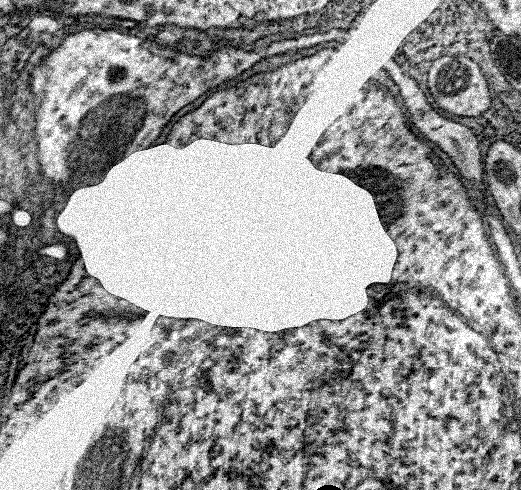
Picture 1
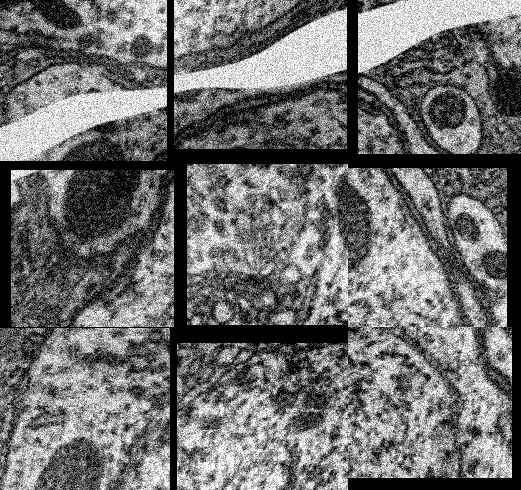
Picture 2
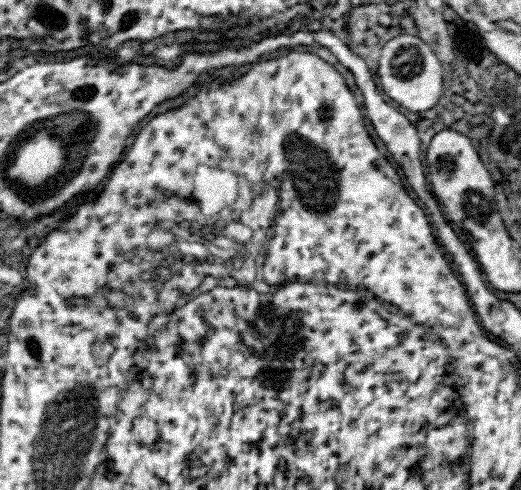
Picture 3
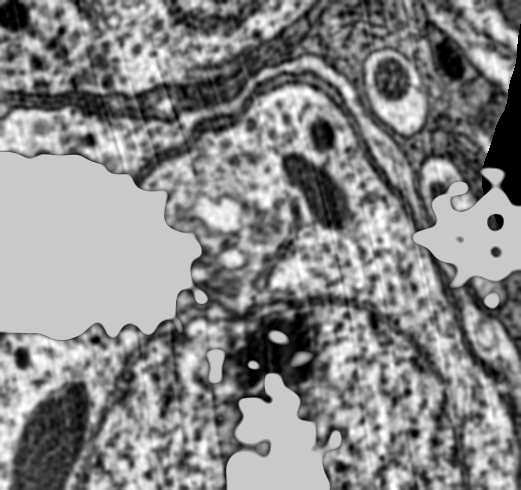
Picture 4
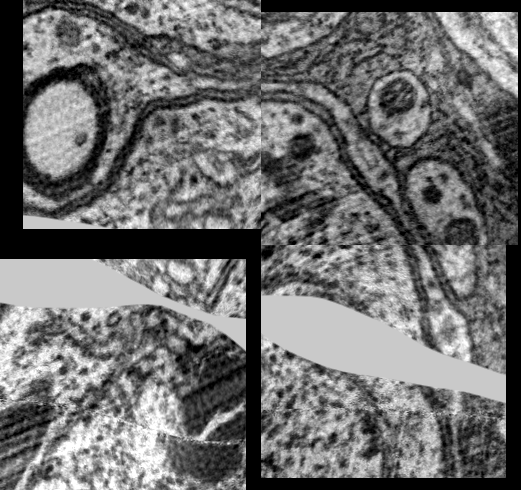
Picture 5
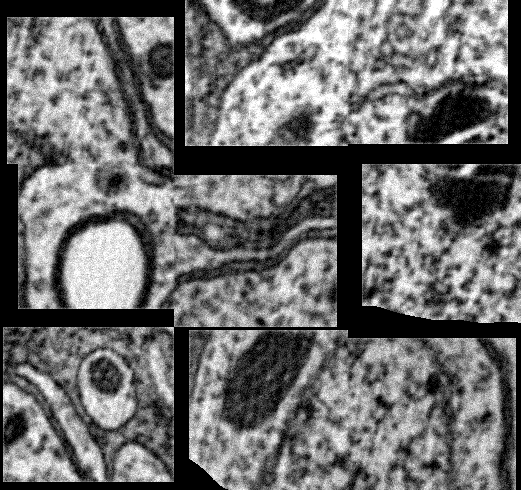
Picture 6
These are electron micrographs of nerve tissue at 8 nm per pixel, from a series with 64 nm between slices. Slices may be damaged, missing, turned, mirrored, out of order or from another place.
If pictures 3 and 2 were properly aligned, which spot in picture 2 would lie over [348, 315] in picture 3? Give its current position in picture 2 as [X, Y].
[366, 347]

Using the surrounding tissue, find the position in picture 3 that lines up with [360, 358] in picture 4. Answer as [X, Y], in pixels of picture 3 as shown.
[349, 338]

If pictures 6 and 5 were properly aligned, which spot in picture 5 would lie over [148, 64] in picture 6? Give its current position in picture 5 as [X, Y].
[445, 238]

